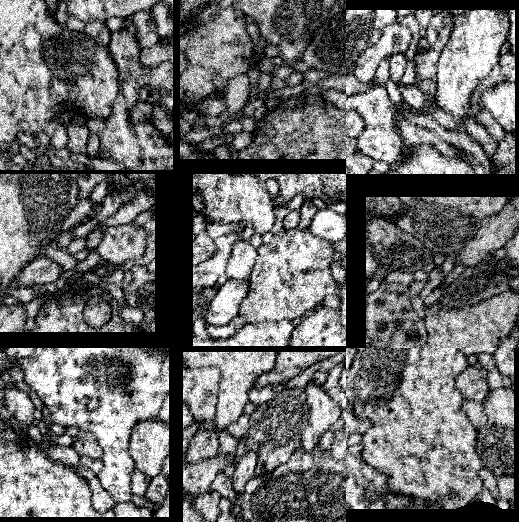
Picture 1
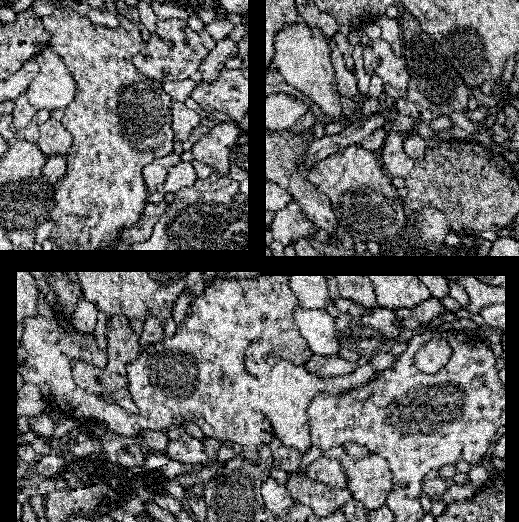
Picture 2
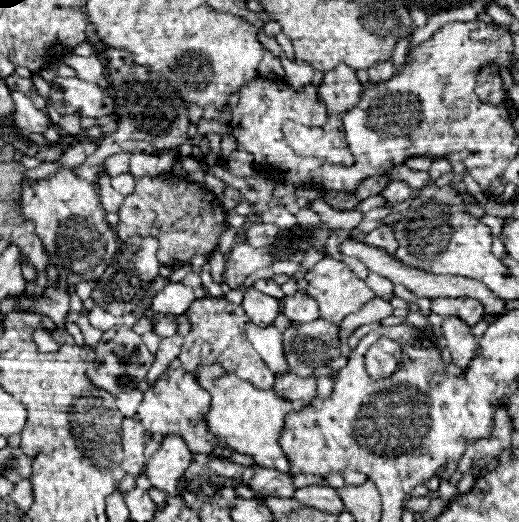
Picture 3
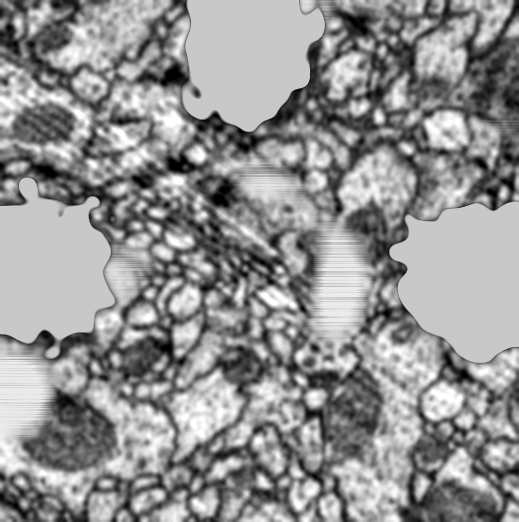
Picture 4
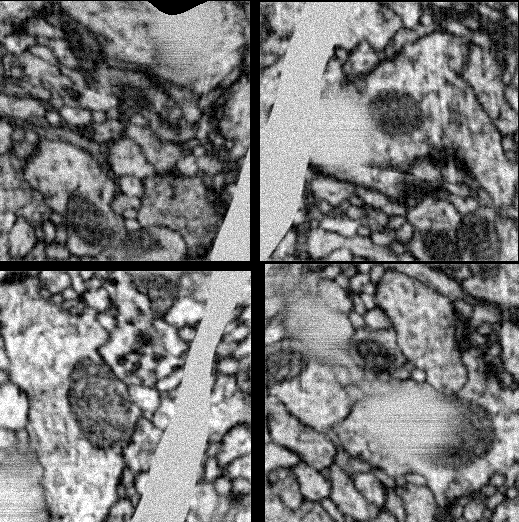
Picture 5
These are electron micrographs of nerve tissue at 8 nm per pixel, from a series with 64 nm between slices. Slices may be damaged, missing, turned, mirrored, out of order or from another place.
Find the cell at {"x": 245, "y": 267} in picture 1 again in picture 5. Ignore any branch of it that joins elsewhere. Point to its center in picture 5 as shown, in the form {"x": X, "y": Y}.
{"x": 333, "y": 294}

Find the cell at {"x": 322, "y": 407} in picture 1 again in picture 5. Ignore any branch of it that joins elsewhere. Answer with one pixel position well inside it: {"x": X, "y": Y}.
{"x": 238, "y": 444}

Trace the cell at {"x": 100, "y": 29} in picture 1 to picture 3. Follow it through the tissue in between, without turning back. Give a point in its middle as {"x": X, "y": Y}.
{"x": 382, "y": 72}

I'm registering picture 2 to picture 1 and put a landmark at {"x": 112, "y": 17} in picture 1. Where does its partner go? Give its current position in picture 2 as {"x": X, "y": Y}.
{"x": 132, "y": 322}

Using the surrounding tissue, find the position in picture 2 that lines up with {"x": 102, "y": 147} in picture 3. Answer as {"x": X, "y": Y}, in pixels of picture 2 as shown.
{"x": 395, "y": 114}

